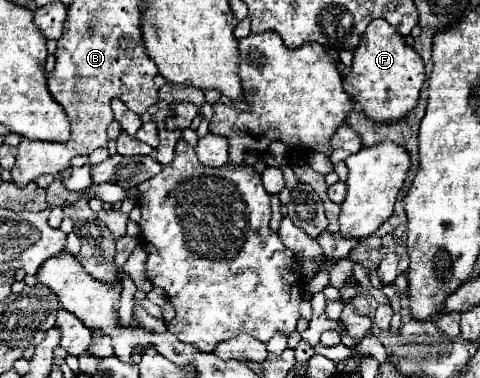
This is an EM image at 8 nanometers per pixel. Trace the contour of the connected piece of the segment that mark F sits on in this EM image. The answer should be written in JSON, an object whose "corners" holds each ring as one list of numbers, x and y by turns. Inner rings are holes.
{"corners":[[374,19,354,51,354,63,344,77,344,91,358,101,364,115,374,123,392,123,406,117,418,103,420,87,424,83,424,63,420,55,404,43,402,35,384,19]]}

